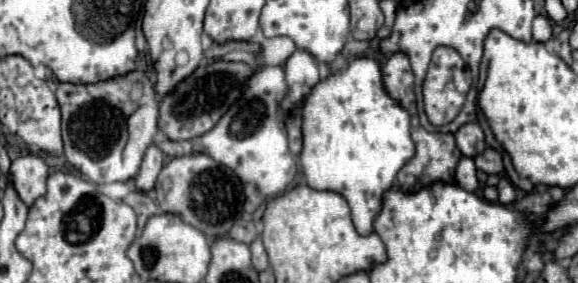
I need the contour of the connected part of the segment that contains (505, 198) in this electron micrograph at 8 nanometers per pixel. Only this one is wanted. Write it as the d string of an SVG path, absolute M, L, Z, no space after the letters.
M501 177L499 185L497 185L497 191L499 191L499 201L503 205L509 205L515 199L515 187L511 185L511 181L507 177Z

